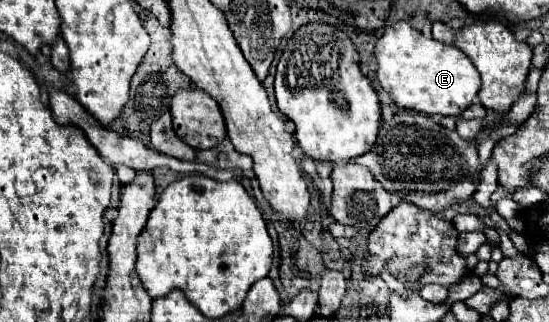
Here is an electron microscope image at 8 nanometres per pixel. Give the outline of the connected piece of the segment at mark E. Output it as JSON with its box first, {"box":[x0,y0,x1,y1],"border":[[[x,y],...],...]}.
{"box":[375,20,481,116],"border":[[[403,20],[387,26],[375,44],[375,56],[379,62],[377,78],[399,108],[411,108],[431,116],[461,116],[481,90],[481,76],[475,64],[457,46],[425,38]]]}

